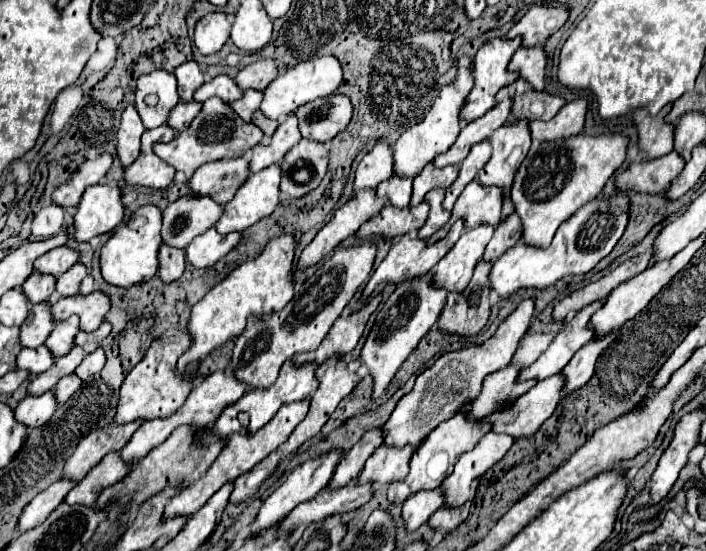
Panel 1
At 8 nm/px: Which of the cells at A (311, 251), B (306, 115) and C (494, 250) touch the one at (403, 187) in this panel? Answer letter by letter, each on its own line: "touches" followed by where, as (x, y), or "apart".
A: touches (380, 197)
B: apart
C: apart

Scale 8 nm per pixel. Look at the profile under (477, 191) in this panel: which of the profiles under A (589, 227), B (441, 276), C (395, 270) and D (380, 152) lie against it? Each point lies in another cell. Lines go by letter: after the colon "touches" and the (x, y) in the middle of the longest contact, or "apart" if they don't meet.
A: apart
B: touches (479, 226)
C: touches (447, 232)
D: apart

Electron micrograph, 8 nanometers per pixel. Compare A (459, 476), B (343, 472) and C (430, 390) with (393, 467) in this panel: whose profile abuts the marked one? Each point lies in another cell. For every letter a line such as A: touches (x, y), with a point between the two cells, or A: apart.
A: apart
B: touches (367, 460)
C: touches (397, 447)

